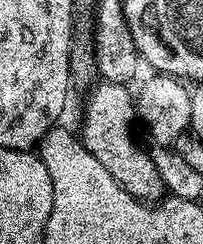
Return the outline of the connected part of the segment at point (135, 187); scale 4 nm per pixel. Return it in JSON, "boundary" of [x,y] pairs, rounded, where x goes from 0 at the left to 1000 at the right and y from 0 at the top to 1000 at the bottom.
{"boundary":[[[478,336],[453,361],[458,381],[419,410],[419,496],[389,537],[399,590],[438,619],[448,648],[488,660],[488,680],[507,680],[507,697],[527,697],[527,713],[547,713],[547,730],[626,779],[626,795],[719,828],[788,824],[818,799],[803,730],[783,730],[749,635],[675,594],[635,529],[635,504],[665,492],[660,381],[621,348],[567,336]]]}

